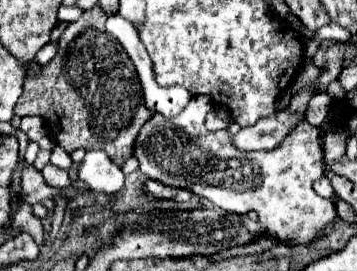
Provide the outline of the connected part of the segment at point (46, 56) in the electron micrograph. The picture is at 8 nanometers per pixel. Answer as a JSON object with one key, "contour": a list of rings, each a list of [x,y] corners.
{"contour":[[[49,42],[47,46],[43,46],[43,48],[37,52],[35,60],[37,60],[39,64],[45,65],[47,62],[51,62],[51,60],[55,58],[57,50],[59,50],[59,42]]]}

